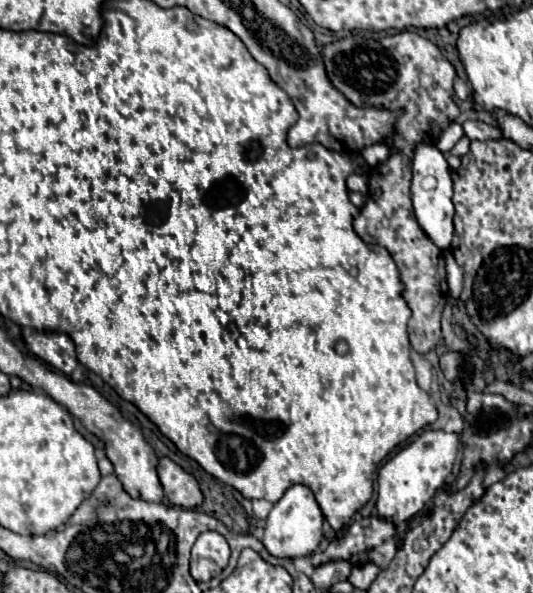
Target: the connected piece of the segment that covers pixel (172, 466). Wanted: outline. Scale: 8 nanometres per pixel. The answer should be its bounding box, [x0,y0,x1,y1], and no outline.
[158,456,202,508]

